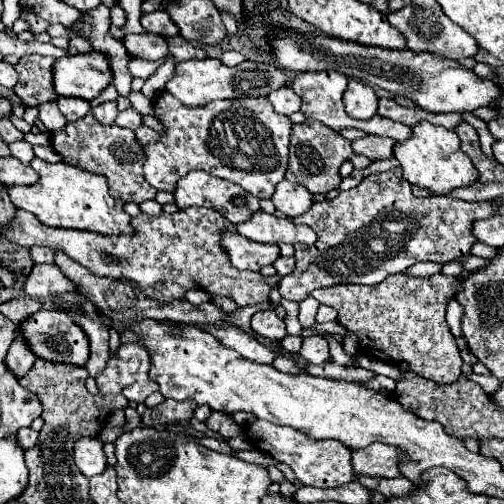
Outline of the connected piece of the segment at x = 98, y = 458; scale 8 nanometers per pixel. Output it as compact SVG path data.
M80 438L74 444L74 462L88 478L98 476L106 468L104 442L100 438Z

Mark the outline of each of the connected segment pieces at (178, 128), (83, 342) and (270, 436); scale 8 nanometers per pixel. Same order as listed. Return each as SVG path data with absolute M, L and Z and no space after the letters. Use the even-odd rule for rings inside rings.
M160 94L154 102L156 118L164 124L166 132L160 136L156 144L144 146L146 162L144 162L144 178L156 188L164 192L174 192L180 178L184 178L192 170L204 170L212 176L236 182L250 194L258 198L272 198L276 184L284 180L284 172L288 168L288 144L292 122L288 116L272 110L268 98L236 98L236 100L214 100L204 108L186 108L170 98L170 94Z
M38 310L36 314L32 314L32 318L28 318L28 322L24 322L24 326L20 326L20 334L26 338L30 350L38 358L44 358L50 362L76 364L76 366L84 366L88 362L88 356L90 356L88 336L82 332L82 328L78 328L78 324L74 324L68 318L68 314L60 310Z
M264 420L252 422L246 428L246 436L256 450L266 452L280 462L286 462L294 470L298 482L304 486L336 488L352 480L352 474L348 474L348 458L352 456L352 452L346 446L340 446L340 442L332 442L332 440L312 442L312 438L300 434L298 430L292 430L288 426L276 426Z

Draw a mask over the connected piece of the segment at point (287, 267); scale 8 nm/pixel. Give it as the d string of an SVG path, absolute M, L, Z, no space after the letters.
M280 256L272 266L276 268L276 272L278 272L280 276L286 276L286 274L290 274L290 272L294 270L294 258L282 258L282 256Z

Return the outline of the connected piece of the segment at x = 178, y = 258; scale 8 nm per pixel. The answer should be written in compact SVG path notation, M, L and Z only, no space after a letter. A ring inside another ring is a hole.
M186 208L174 214L162 212L160 216L148 216L144 212L132 218L134 232L124 236L100 238L100 234L84 234L78 230L52 230L40 224L26 210L18 210L12 220L12 230L4 234L8 240L32 248L48 246L50 250L60 250L68 254L74 262L88 268L92 274L110 278L128 278L160 302L172 302L172 298L184 298L188 290L200 288L212 296L228 296L238 306L252 306L268 302L270 286L264 282L260 272L240 272L236 270L228 254L220 246L220 230L232 230L232 222L224 216L214 214L208 208Z

